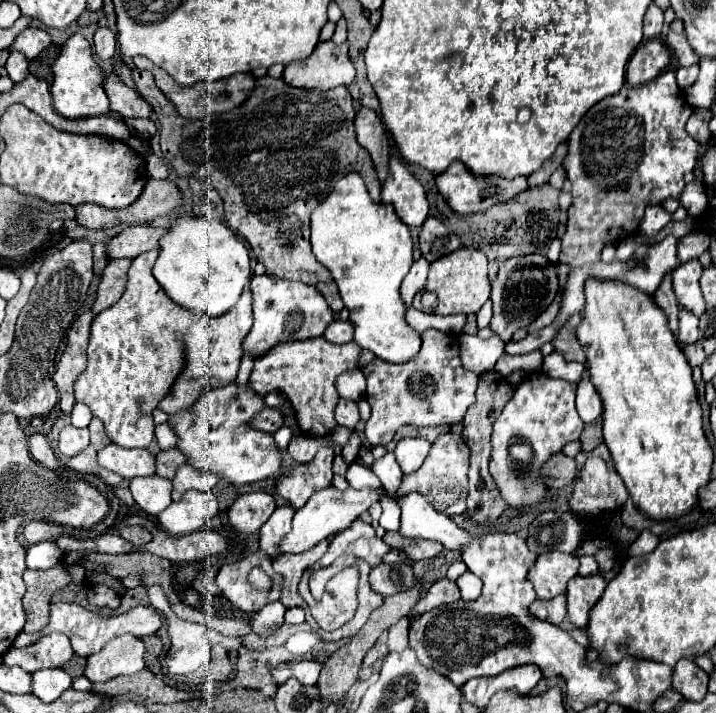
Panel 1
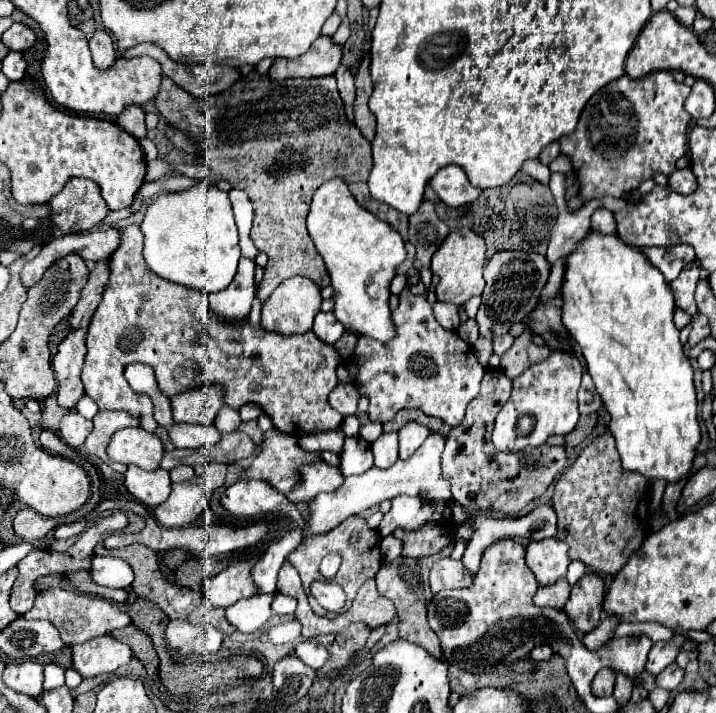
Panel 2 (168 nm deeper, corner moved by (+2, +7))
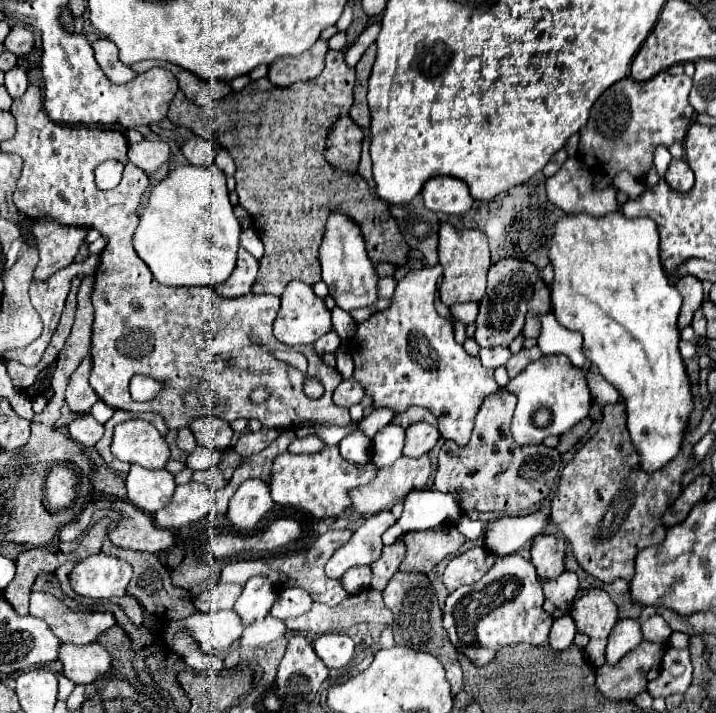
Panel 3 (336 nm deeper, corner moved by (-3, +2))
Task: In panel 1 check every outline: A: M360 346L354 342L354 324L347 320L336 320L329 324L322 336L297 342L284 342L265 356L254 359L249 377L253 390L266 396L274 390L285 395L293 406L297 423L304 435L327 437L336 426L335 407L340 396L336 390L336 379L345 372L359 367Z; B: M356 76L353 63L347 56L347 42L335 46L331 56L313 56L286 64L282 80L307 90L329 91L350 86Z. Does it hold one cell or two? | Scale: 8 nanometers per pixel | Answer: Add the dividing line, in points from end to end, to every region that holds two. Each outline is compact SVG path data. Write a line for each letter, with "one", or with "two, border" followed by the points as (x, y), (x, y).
A: two, border (322, 336), (335, 343), (353, 341)
B: one

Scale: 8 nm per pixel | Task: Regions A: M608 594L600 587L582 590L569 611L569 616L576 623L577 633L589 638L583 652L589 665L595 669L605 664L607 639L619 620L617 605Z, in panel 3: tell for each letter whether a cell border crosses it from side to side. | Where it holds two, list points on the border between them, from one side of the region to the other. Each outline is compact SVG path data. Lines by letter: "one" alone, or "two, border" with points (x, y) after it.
A: one

